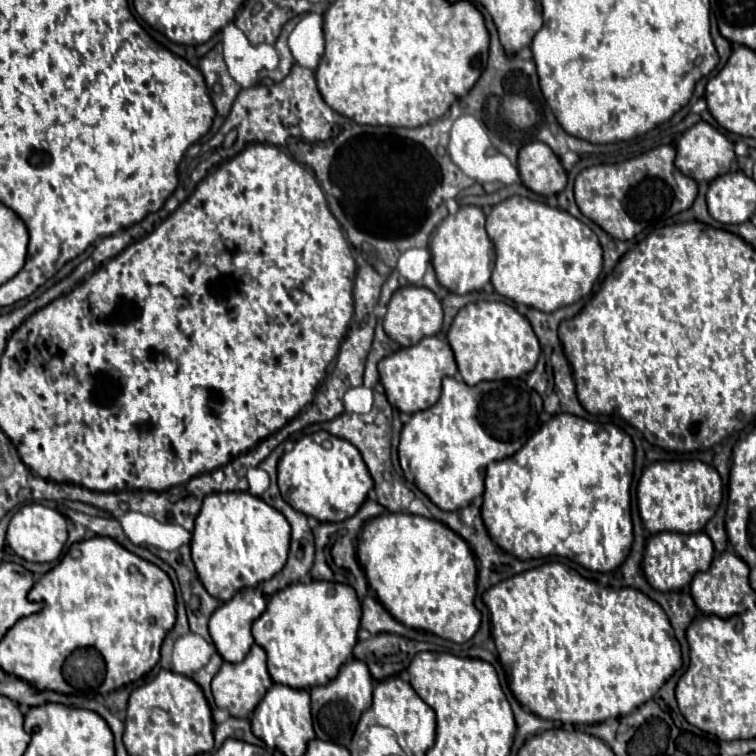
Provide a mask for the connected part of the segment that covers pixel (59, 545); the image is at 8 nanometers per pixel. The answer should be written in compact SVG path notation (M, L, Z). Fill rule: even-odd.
M29 503L19 507L17 513L11 517L7 529L7 545L13 549L15 555L19 555L25 561L37 561L37 563L55 561L61 555L65 541L67 541L65 517L57 509L41 503Z

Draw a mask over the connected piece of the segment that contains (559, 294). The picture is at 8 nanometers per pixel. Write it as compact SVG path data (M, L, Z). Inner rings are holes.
M513 195L491 209L487 235L497 255L491 275L494 290L539 311L557 311L589 295L603 267L603 249L591 227L561 207L549 207L521 195Z

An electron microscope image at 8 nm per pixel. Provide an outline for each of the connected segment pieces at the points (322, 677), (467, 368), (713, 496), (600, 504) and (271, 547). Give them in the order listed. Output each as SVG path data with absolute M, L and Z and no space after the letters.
M311 581L311 583L291 583L277 591L267 603L265 613L253 623L255 643L267 653L267 669L275 683L289 685L293 689L309 689L313 685L325 685L337 677L339 667L351 657L353 645L357 643L361 619L361 601L351 585L333 581Z
M501 301L469 303L455 315L447 333L449 345L455 353L459 373L467 385L481 381L513 379L535 369L541 347L527 317L519 315L511 305Z
M657 461L651 463L637 485L637 501L643 525L649 533L675 531L675 533L695 533L705 527L705 523L715 515L721 503L721 477L715 467L699 461Z
M571 413L553 415L513 457L493 461L485 477L481 515L493 541L519 559L547 555L567 557L591 571L613 571L633 545L631 479L633 441L615 423L593 423Z
M247 491L211 493L205 497L195 519L191 553L201 583L213 597L227 601L243 587L255 587L271 579L287 561L291 527L285 517L261 497Z

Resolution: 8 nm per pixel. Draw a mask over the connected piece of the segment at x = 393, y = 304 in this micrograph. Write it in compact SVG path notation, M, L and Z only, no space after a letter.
M405 285L401 289L397 289L387 305L387 313L383 317L383 327L385 333L397 341L401 347L409 347L415 345L417 341L421 341L427 335L437 335L441 331L441 323L443 323L443 309L441 309L441 301L435 297L435 293L427 287L417 287L417 285Z

